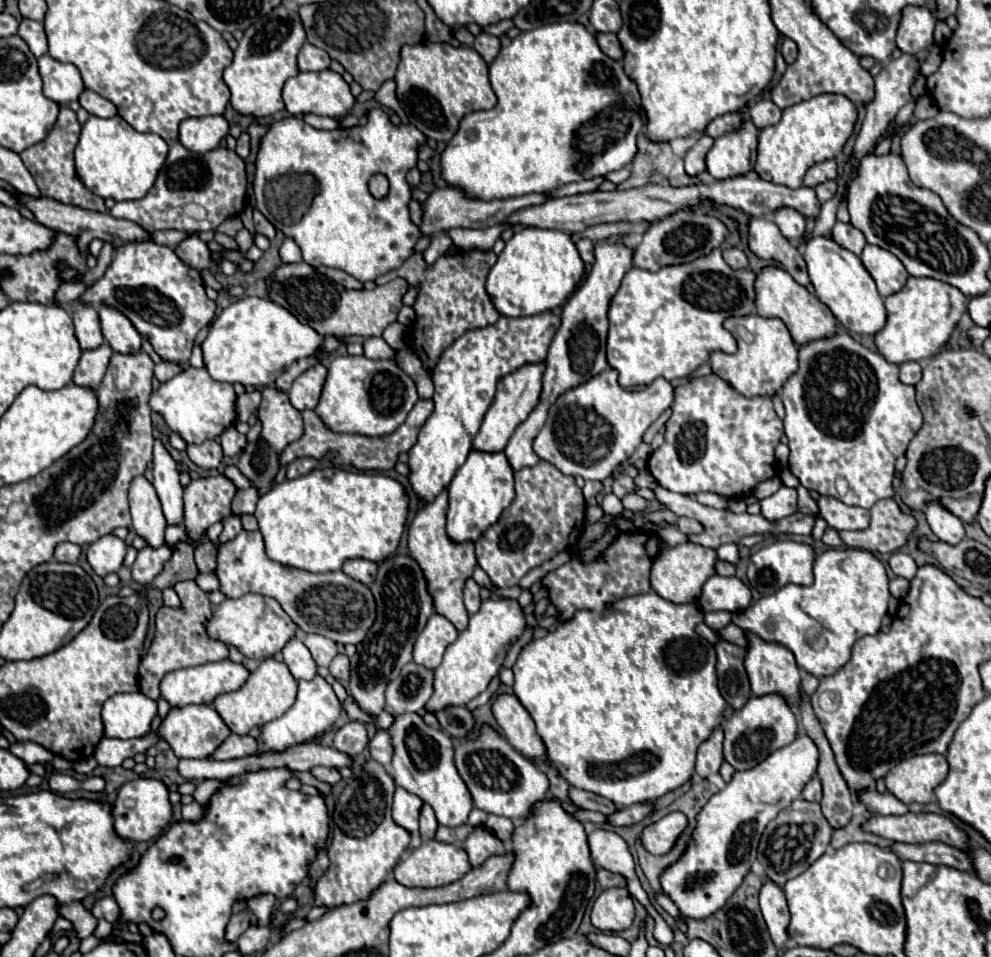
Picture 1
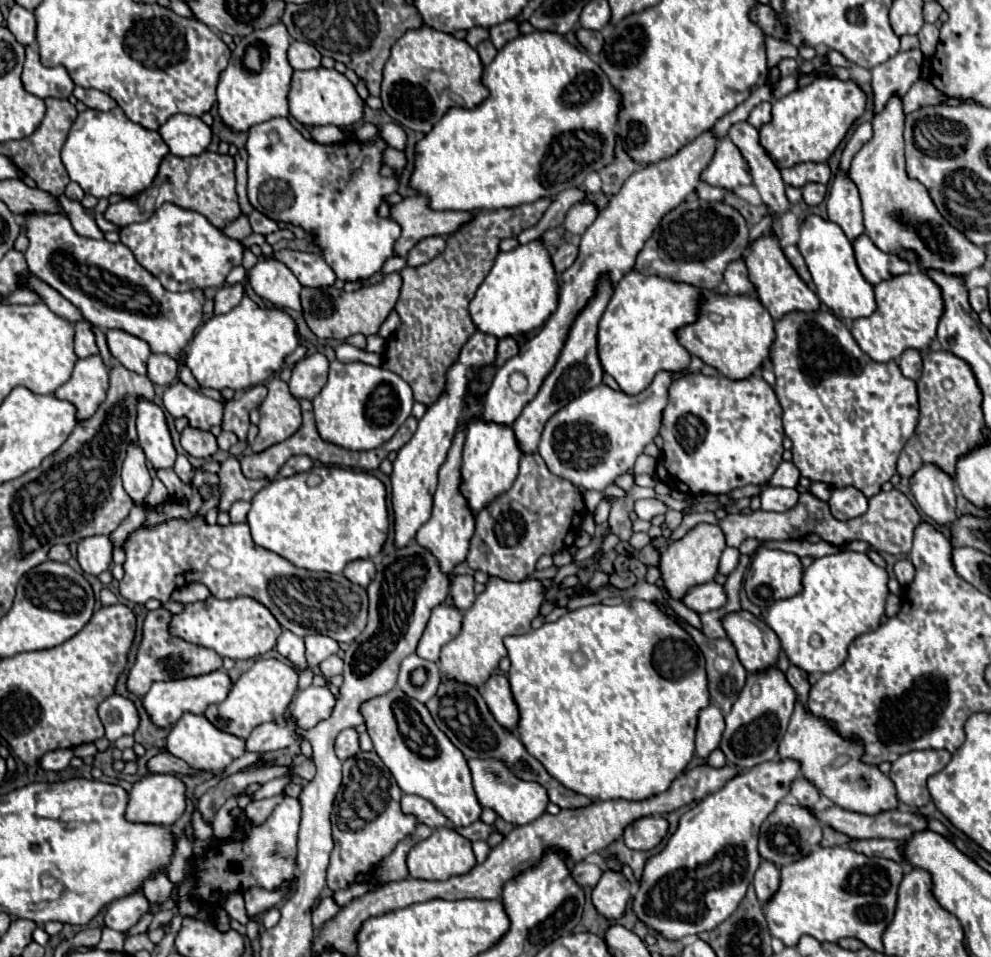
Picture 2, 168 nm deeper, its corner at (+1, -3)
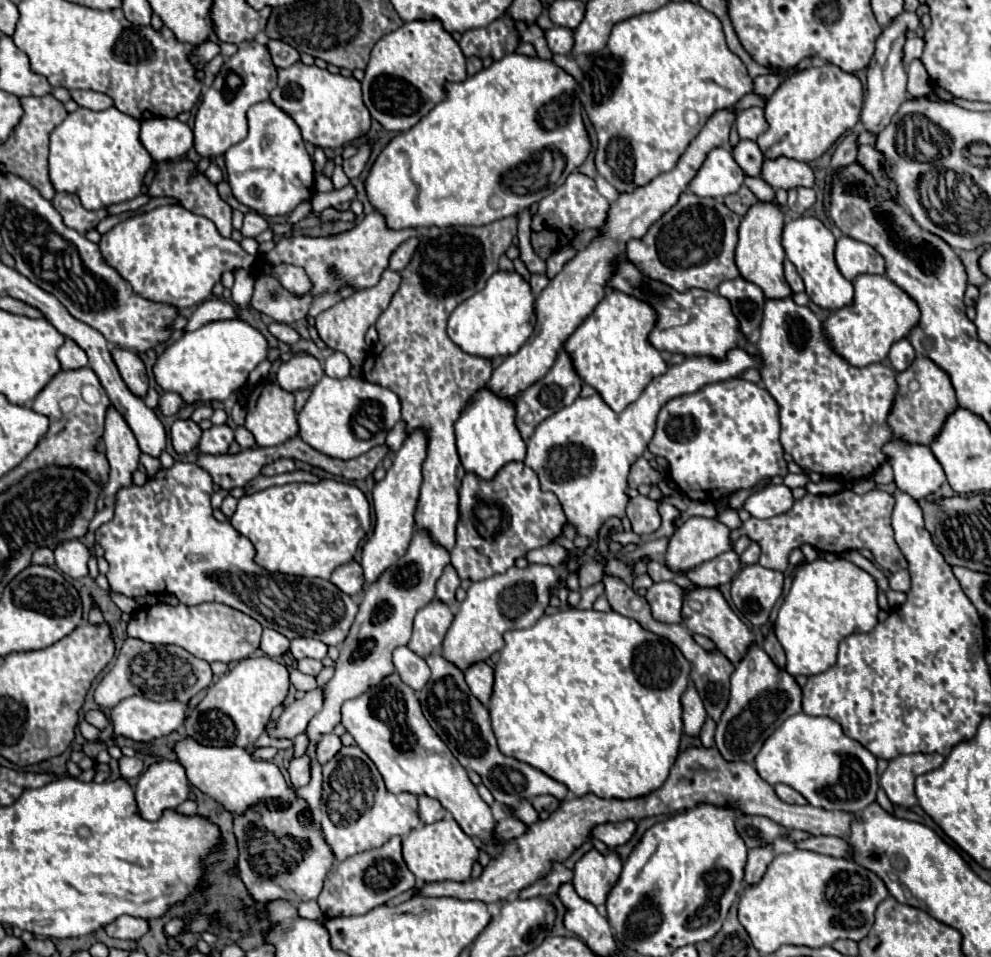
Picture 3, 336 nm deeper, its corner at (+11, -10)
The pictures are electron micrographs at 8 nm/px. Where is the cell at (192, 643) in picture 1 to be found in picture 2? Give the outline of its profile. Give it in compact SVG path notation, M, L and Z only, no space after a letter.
M154 609L154 611L148 611L146 615L144 627L142 627L142 643L138 647L136 661L126 679L126 689L138 697L144 697L144 693L156 681L198 677L198 675L206 675L222 669L222 657L216 651L172 637L168 633L168 621L170 621L170 613L166 609Z

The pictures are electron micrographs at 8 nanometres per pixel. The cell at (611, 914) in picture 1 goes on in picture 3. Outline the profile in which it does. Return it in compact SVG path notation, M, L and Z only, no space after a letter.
M592 850L584 854L582 860L578 860L572 886L580 898L588 900L594 906L602 906L620 874L622 862L614 852L602 856L598 850Z

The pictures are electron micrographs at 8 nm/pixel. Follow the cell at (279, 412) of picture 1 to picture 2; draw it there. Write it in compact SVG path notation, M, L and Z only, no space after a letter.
M272 377L266 381L266 387L268 387L268 395L258 407L260 433L252 445L254 453L260 453L270 445L288 439L302 425L300 403L296 397L292 397L288 385L282 379Z

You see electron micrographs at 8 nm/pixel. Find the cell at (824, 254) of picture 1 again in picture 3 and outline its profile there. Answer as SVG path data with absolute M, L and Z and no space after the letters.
M804 216L804 218L796 218L796 220L788 222L784 226L782 246L786 250L788 260L798 268L798 274L802 276L802 280L806 284L806 294L810 296L810 300L816 306L834 312L834 310L854 304L854 286L840 274L836 260L834 260L836 238L820 220L816 220L812 216Z

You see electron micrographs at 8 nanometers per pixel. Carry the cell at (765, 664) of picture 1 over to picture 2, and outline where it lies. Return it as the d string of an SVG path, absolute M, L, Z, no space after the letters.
M738 611L724 615L722 627L748 673L768 669L778 663L780 639L762 619L748 611Z

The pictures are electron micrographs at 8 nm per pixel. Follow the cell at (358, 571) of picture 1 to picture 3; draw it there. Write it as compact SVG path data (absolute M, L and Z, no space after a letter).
M352 560L344 566L338 566L332 576L330 576L330 582L336 584L342 592L350 594L350 596L358 596L364 588L364 572L362 572L362 566Z

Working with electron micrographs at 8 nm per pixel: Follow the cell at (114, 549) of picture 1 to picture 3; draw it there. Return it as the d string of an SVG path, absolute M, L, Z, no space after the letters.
M80 540L62 542L56 550L56 566L70 578L84 578L88 576L88 558L92 552Z

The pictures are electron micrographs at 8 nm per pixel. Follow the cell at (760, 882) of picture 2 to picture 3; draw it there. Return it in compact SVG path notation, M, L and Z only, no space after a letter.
M772 846L766 848L754 848L748 850L748 862L746 862L746 876L744 882L746 884L758 884L758 880L762 880L768 864L774 860L774 850Z

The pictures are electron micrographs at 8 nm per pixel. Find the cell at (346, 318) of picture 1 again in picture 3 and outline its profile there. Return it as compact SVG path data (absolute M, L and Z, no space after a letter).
M386 270L376 286L358 290L358 292L352 294L350 298L340 300L336 306L332 306L332 308L320 312L320 314L316 316L318 336L320 336L322 340L332 340L332 348L344 352L344 354L350 358L352 366L354 366L354 368L360 368L362 362L364 362L364 358L366 358L364 334L366 334L366 330L378 320L378 316L382 314L382 308L390 304L394 292L398 290L398 284L400 284L400 274L394 272L394 270Z

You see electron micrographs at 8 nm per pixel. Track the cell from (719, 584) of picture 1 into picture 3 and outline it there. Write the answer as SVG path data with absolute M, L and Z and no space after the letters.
M658 582L648 588L646 598L652 606L652 616L660 622L682 622L682 604L684 604L684 588L674 582Z

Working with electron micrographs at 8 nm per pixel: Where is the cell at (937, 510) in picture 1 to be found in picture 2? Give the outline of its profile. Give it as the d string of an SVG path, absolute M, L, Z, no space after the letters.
M924 463L912 477L910 489L918 507L938 525L956 519L956 485L952 477L938 465Z

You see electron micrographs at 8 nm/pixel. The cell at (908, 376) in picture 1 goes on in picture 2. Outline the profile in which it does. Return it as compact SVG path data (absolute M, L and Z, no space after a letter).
M906 349L900 359L898 359L898 365L902 369L902 373L908 377L908 379L918 379L920 377L920 369L922 369L922 355L918 349Z

